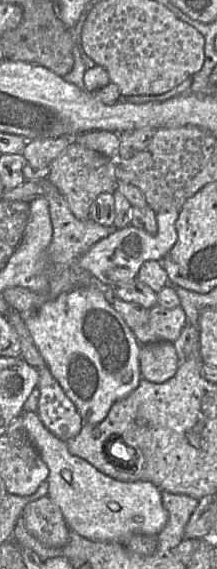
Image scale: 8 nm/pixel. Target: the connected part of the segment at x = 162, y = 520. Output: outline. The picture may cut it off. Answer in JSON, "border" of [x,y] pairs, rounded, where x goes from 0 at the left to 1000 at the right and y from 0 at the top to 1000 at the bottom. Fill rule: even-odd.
{"border":[[[106,722],[124,763],[226,822],[221,872],[281,896],[323,928],[424,951],[562,953],[613,938],[728,940],[774,914],[742,861],[700,847],[571,847],[484,835],[318,794],[309,779],[235,761],[171,724]]]}

